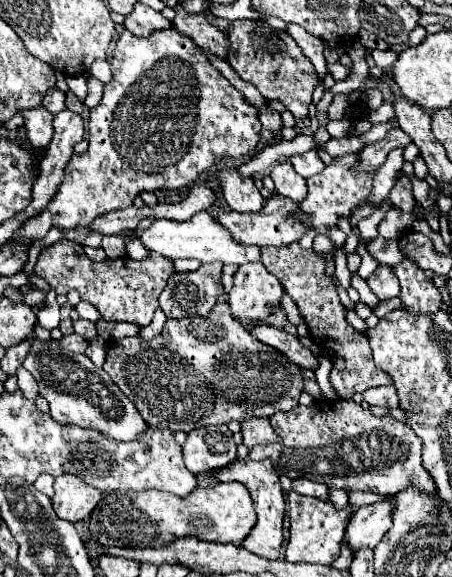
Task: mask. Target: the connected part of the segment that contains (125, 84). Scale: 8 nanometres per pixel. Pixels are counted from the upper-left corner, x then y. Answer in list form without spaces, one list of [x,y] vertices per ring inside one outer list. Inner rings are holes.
[[[125,29],[115,43],[109,63],[113,79],[105,83],[101,103],[89,111],[89,149],[73,155],[73,167],[67,167],[65,183],[59,187],[53,203],[49,203],[47,211],[29,219],[17,235],[43,239],[53,225],[65,229],[77,223],[91,223],[107,211],[133,205],[133,199],[143,191],[183,189],[215,161],[239,159],[257,147],[261,131],[257,109],[177,29],[157,31],[147,39],[135,37]]]

